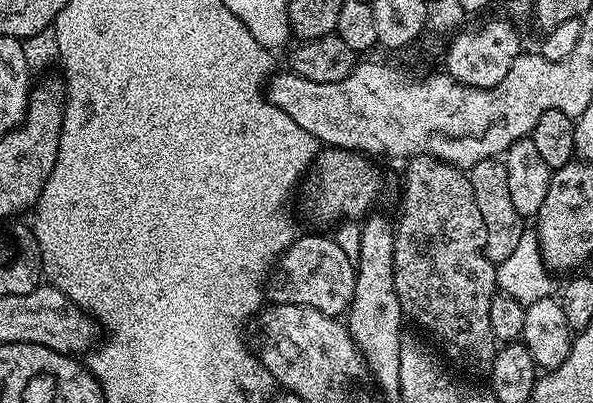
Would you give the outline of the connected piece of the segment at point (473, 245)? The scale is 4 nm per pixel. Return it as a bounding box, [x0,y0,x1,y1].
[392,156,498,376]

